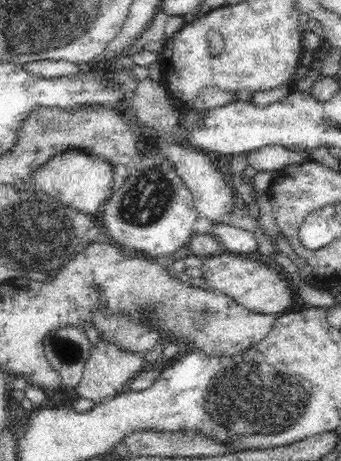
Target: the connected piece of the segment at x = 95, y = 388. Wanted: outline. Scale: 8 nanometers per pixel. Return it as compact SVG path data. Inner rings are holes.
M99 338L95 347L90 346L90 358L86 360L84 372L80 384L76 386L76 392L80 398L88 398L96 405L126 392L126 386L132 378L147 367L144 361L144 352L134 354L120 350L115 344L105 338Z

